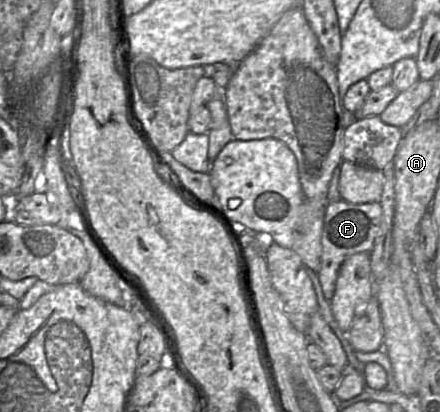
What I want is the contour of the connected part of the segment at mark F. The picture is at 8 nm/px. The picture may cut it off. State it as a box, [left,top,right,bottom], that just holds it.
[317,199,382,300]

